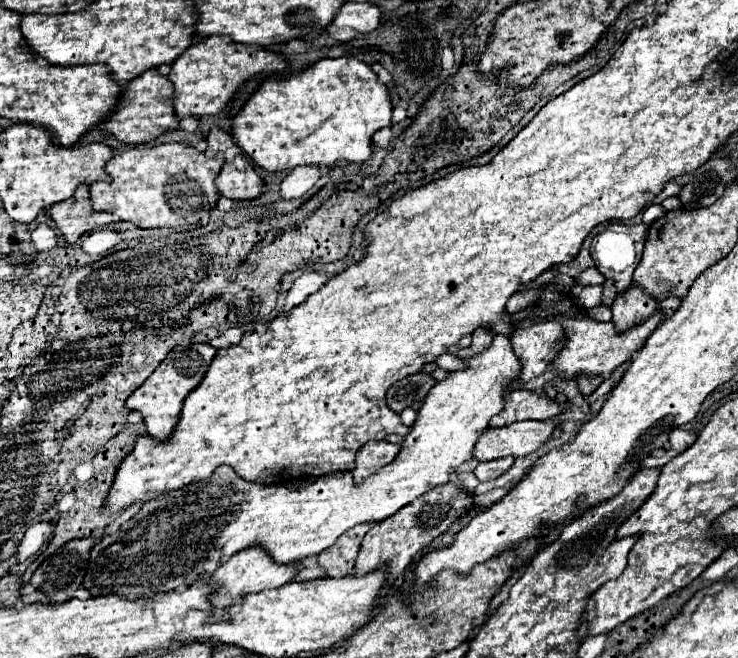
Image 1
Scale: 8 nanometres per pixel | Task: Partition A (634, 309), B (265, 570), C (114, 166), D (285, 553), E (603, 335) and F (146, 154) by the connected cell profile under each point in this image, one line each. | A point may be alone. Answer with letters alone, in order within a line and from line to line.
A
B
C F
D
E

